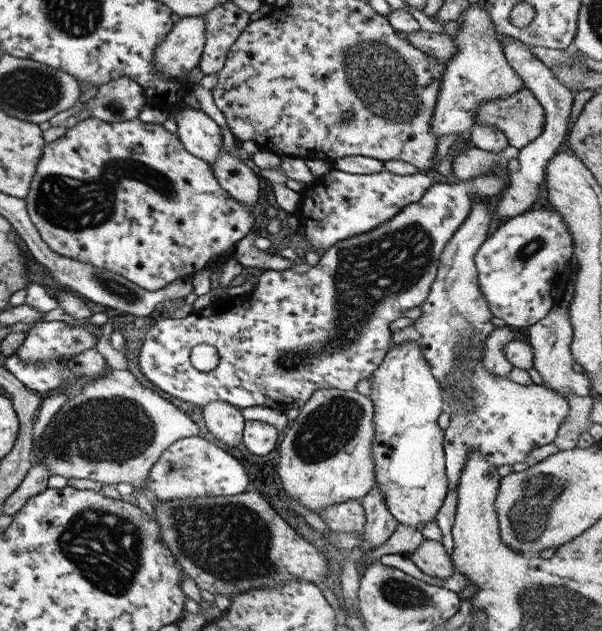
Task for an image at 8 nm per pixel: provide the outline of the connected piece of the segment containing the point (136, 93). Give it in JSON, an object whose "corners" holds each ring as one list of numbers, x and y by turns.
{"corners":[[119,76,97,87,96,93,86,101,90,117,108,122,122,122,137,118,145,105,144,90,131,78]]}

